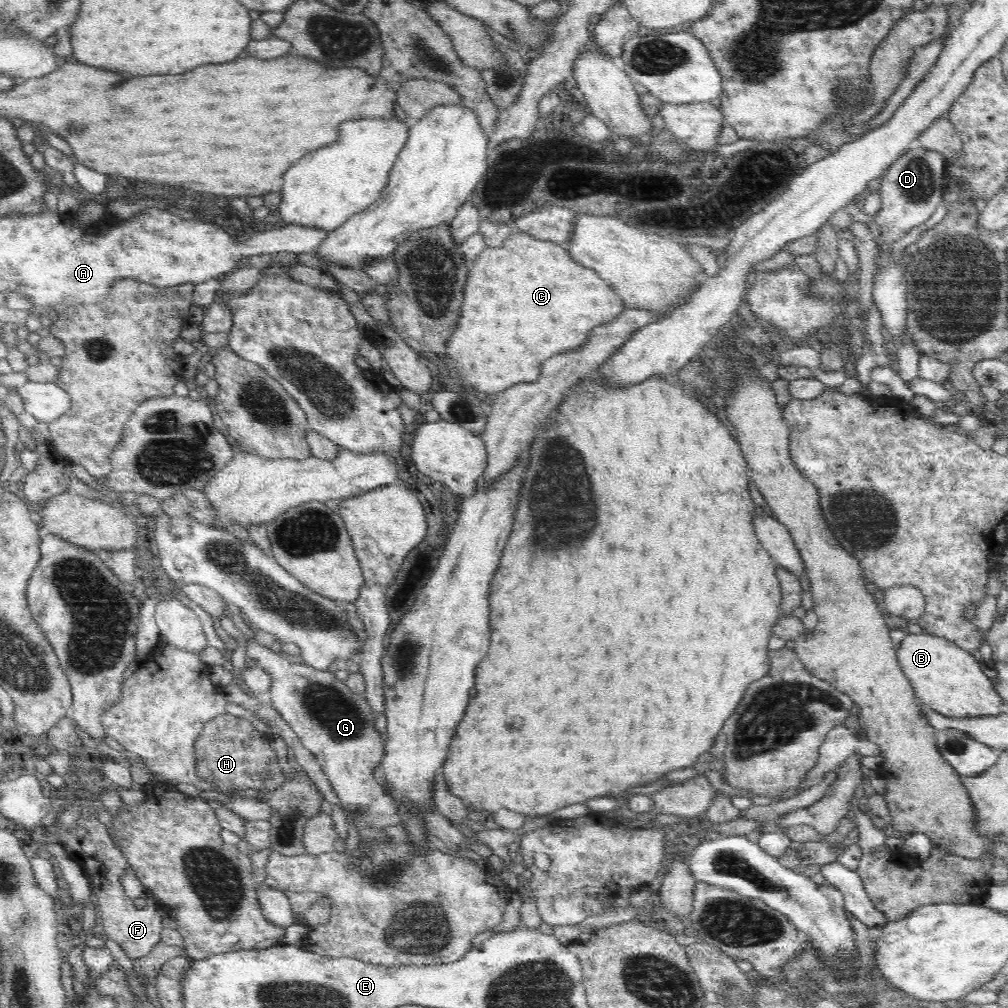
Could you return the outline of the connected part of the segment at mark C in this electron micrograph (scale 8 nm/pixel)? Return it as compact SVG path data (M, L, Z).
M514 230L504 244L499 247L486 247L478 256L473 260L469 267L468 282L466 282L466 290L464 290L464 302L462 302L462 314L458 318L458 326L454 328L454 334L448 338L448 344L445 345L444 355L440 357L445 360L446 368L450 373L448 384L452 384L455 388L463 391L469 391L480 399L484 393L499 393L511 386L523 382L534 382L540 372L540 364L550 358L556 356L560 352L571 351L578 348L588 340L588 334L594 326L604 326L612 320L616 320L618 315L626 310L626 306L622 298L616 294L614 289L595 271L591 268L586 268L578 264L575 260L570 258L568 251L563 245L558 243L538 240L536 237L529 235L526 232Z

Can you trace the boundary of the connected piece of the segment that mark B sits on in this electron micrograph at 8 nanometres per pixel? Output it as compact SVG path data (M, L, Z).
M924 632L908 633L896 649L896 656L902 672L925 707L950 718L989 717L1002 712L1002 698L998 696L993 680L984 675L970 652L950 640Z

